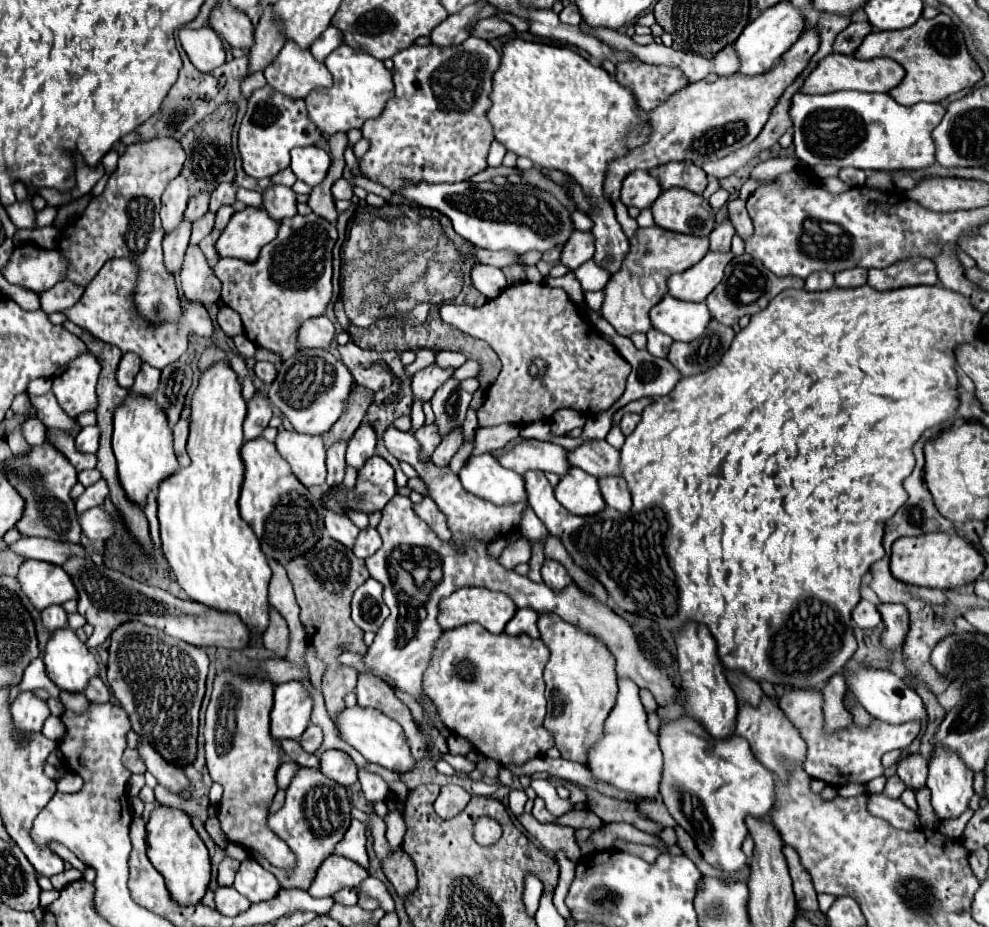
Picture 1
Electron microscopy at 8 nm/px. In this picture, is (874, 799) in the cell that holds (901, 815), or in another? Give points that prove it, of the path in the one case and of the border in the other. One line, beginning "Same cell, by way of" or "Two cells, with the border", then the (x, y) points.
Same cell, by way of (891, 806)

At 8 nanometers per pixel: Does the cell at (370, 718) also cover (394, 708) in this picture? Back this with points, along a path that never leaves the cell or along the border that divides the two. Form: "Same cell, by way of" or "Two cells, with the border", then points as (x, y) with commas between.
Two cells, with the border (357, 705), (376, 708), (385, 716), (396, 720), (403, 727), (406, 741), (409, 741), (412, 750), (412, 755), (418, 761)

